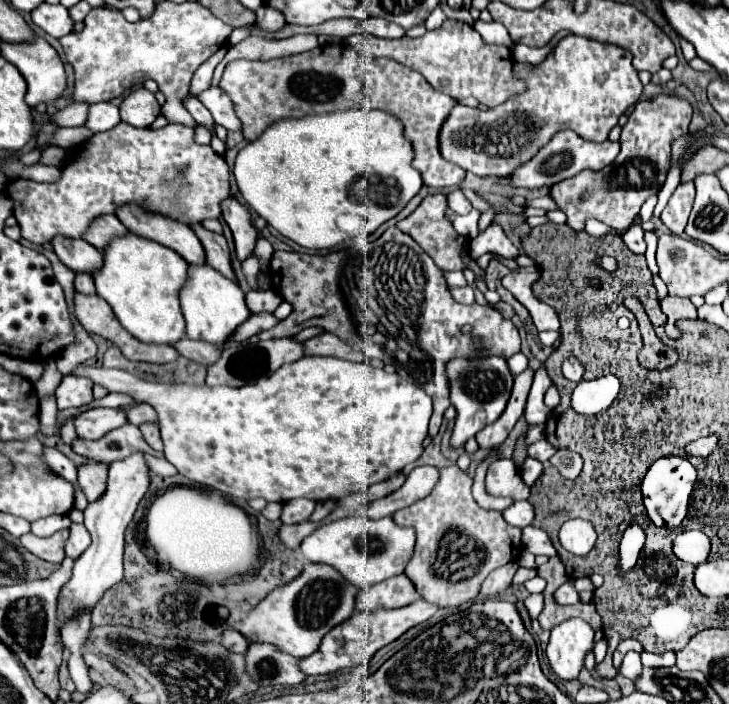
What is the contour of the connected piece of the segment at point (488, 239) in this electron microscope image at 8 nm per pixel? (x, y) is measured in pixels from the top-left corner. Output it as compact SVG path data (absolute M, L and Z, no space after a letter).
M490 225L474 241L470 241L470 253L474 259L478 259L486 253L496 253L496 255L502 255L504 259L518 259L518 255L520 255L520 251L504 235L500 225Z

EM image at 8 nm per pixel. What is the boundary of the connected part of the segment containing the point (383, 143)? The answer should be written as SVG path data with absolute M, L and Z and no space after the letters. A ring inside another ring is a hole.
M368 109L308 115L304 119L284 119L270 125L260 139L240 149L234 175L246 205L264 217L280 235L306 249L332 249L356 235L368 237L382 223L396 217L420 191L422 177L410 165L412 145L402 135L402 123L384 113Z

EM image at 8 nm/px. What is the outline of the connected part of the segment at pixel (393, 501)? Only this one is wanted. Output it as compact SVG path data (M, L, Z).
M434 465L416 467L398 491L390 493L384 499L378 499L378 501L370 503L366 509L360 509L360 513L368 515L372 519L382 519L382 517L394 515L398 509L404 509L404 507L424 499L426 495L430 495L430 491L438 483L438 479L440 479L440 469L438 467L434 467Z

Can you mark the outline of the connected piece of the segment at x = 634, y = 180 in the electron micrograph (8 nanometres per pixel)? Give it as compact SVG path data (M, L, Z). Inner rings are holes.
M660 93L650 101L638 101L630 113L620 135L620 155L602 171L584 171L572 179L556 183L552 197L558 207L568 215L568 225L576 231L584 229L584 221L594 217L616 231L626 231L644 205L644 201L656 195L668 175L672 159L672 141L688 133L692 119L692 105L670 93Z

